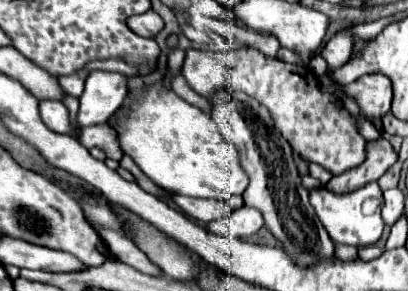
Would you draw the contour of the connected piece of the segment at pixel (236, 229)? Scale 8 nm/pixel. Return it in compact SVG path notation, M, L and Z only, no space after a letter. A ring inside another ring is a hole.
M242 206L222 220L208 222L206 230L210 230L212 234L228 234L228 236L236 236L236 238L248 238L248 236L256 234L262 226L264 226L262 214L256 208Z

